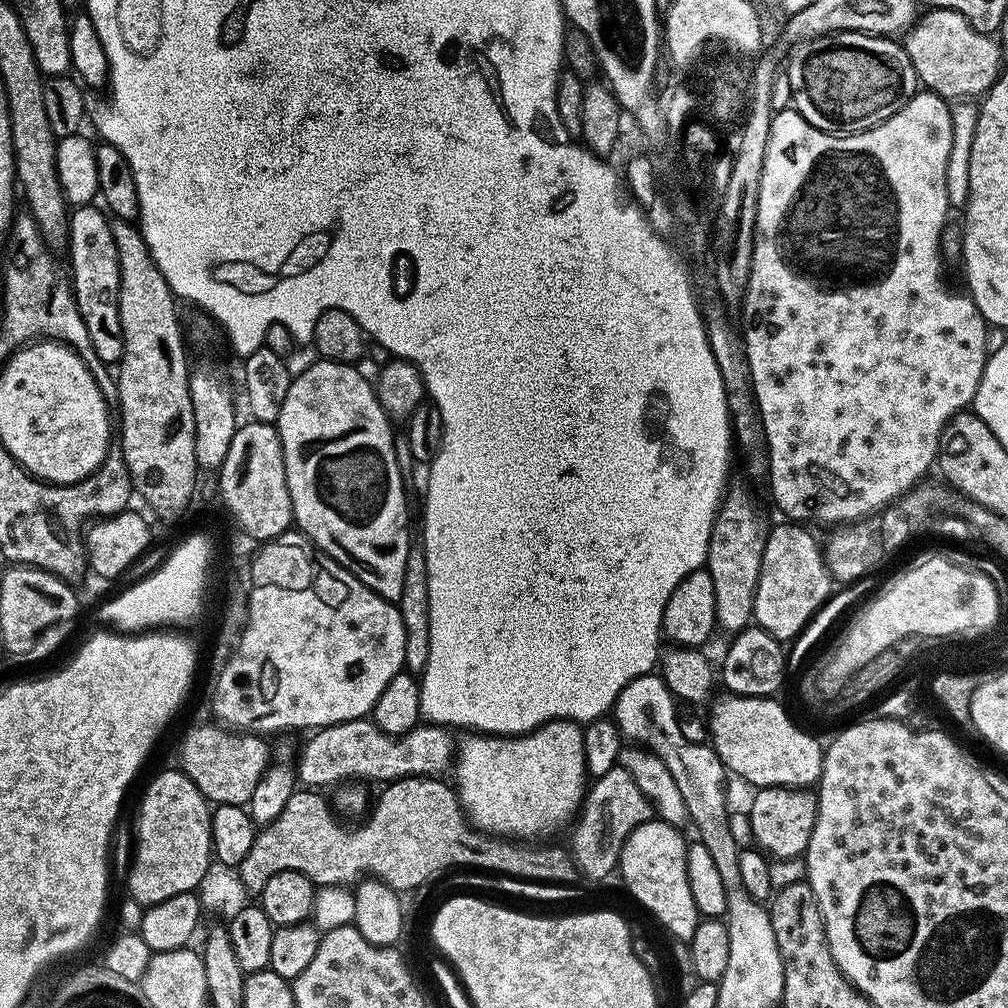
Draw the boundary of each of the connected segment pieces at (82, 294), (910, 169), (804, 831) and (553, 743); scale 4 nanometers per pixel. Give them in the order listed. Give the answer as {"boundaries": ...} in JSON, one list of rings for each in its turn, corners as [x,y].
{"boundaries":[[[[95,203],[81,204],[71,209],[68,217],[68,260],[72,263],[70,280],[76,305],[86,322],[90,351],[98,354],[109,366],[119,365],[124,353],[122,318],[118,318],[120,271],[118,250],[114,250],[114,234],[109,217]]],[[[927,90],[917,91],[915,96],[911,96],[902,106],[902,110],[898,110],[890,118],[886,118],[886,122],[882,122],[878,126],[868,128],[864,132],[850,132],[847,134],[837,134],[834,132],[823,132],[814,126],[810,126],[810,122],[806,122],[806,118],[802,118],[802,114],[797,112],[795,108],[789,106],[786,110],[775,113],[772,117],[772,125],[770,126],[770,142],[766,146],[766,158],[762,166],[762,176],[760,189],[758,190],[757,208],[755,213],[755,236],[753,238],[753,260],[750,266],[748,289],[745,290],[745,296],[742,305],[742,313],[744,312],[744,328],[742,327],[743,344],[745,354],[748,356],[749,374],[752,376],[752,392],[755,396],[757,410],[760,415],[761,426],[764,427],[765,442],[767,445],[767,453],[769,464],[766,467],[768,473],[768,484],[772,487],[772,500],[785,512],[787,519],[792,522],[809,522],[808,520],[821,520],[824,524],[832,524],[831,526],[851,526],[861,520],[875,517],[876,512],[883,510],[887,504],[899,501],[908,495],[913,488],[921,483],[920,480],[928,472],[928,467],[935,465],[938,460],[938,448],[935,443],[928,444],[928,432],[939,434],[944,431],[948,421],[958,412],[965,411],[971,405],[974,394],[978,390],[978,382],[982,378],[982,370],[984,369],[984,361],[988,359],[990,351],[990,343],[988,344],[989,325],[984,319],[984,315],[978,310],[978,306],[972,301],[972,297],[963,291],[951,292],[948,284],[944,281],[944,264],[940,261],[940,235],[944,232],[944,219],[950,213],[950,205],[948,202],[948,159],[952,153],[952,108],[949,101],[944,97],[936,95],[935,92]]],[[[767,787],[759,789],[750,806],[748,815],[754,842],[767,855],[775,859],[797,859],[809,846],[809,840],[816,825],[819,799],[809,789]]],[[[552,720],[523,736],[465,735],[468,737],[459,741],[454,757],[454,787],[468,819],[481,832],[490,832],[493,836],[526,842],[551,837],[548,835],[558,831],[568,819],[569,823],[584,803],[590,775],[583,749],[583,732],[584,728],[574,720]]]]}

